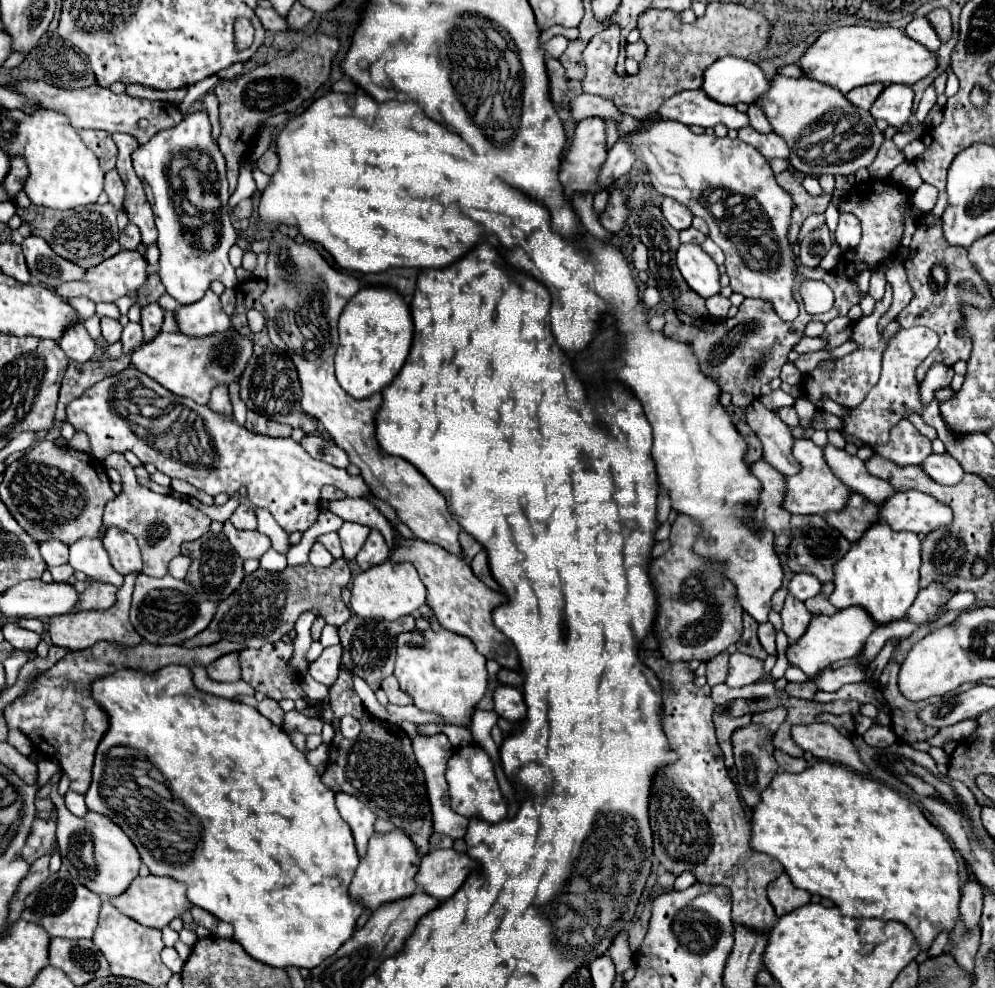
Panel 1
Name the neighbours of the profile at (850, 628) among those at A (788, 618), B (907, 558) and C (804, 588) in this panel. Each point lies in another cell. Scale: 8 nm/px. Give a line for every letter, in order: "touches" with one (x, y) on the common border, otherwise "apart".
A: touches (805, 631)
B: touches (864, 608)
C: apart

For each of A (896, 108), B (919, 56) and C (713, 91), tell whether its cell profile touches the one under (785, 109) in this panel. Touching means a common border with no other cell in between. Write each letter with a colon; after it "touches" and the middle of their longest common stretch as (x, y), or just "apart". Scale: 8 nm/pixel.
A: touches (872, 116)
B: touches (826, 83)
C: touches (765, 92)

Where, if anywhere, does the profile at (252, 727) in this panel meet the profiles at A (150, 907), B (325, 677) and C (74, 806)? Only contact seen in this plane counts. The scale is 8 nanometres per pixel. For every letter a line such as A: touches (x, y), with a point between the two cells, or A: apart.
A: touches (177, 881)
B: apart
C: touches (85, 803)

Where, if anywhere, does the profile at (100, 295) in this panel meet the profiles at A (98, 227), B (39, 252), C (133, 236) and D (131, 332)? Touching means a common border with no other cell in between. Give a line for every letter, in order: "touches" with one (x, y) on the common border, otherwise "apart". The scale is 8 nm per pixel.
A: touches (103, 260)
B: touches (70, 280)
C: touches (130, 249)
D: apart

